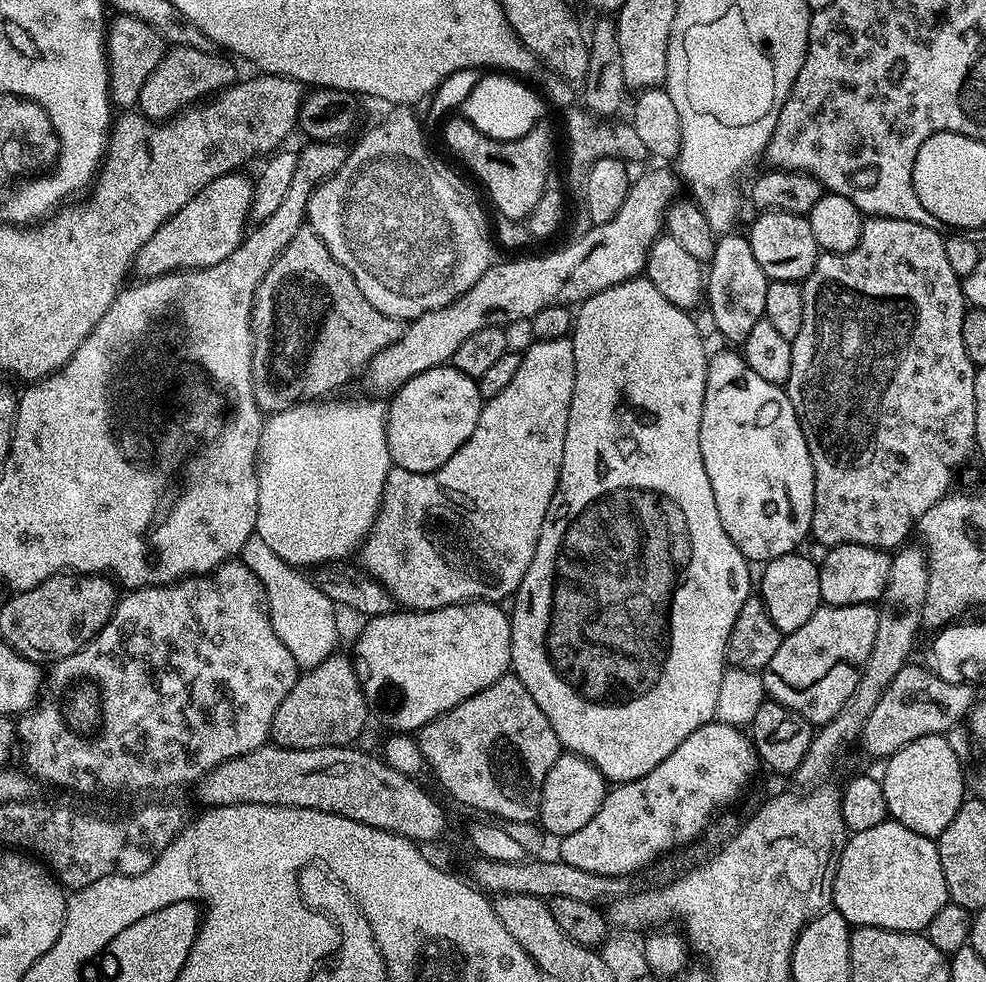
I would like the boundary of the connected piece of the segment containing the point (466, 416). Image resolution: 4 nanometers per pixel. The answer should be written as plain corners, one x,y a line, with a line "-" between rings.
451,366
431,368
403,384
386,404
386,442
395,467
411,472
433,472
474,434
482,407
480,385

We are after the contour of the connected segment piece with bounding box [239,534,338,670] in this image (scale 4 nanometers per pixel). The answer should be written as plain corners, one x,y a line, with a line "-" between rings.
253,534
242,546
239,559
262,582
264,597
268,599
268,617
274,626
274,634
282,638
282,646
294,654
297,669
309,670
319,666
323,660
333,655
336,648
337,605
332,603
318,586
314,586
299,567
286,563
262,538

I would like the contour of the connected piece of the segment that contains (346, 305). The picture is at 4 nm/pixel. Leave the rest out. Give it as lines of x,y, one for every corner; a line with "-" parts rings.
308,226
294,234
270,270
266,270
262,282
258,282
252,298
252,327
257,333
264,328
272,328
272,356
266,361
268,376
260,374
255,377
260,384
260,401
256,405
264,414
293,408
301,401
316,402
327,397
324,396
327,392
342,387
355,372
361,373
386,346
398,342
405,329
401,321
382,314
382,310
366,302
350,270
336,261
326,242
322,242
322,238
318,238
318,234

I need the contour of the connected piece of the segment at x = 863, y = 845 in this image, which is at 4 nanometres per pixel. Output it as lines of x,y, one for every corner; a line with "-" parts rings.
891,818
883,820
878,826
870,826
870,830
851,833
834,867
836,876
832,879
832,904
835,911
841,912
852,926
923,933
930,918
934,918
934,914
938,914
938,910
949,903
946,874
942,874
936,840
914,834
914,830

